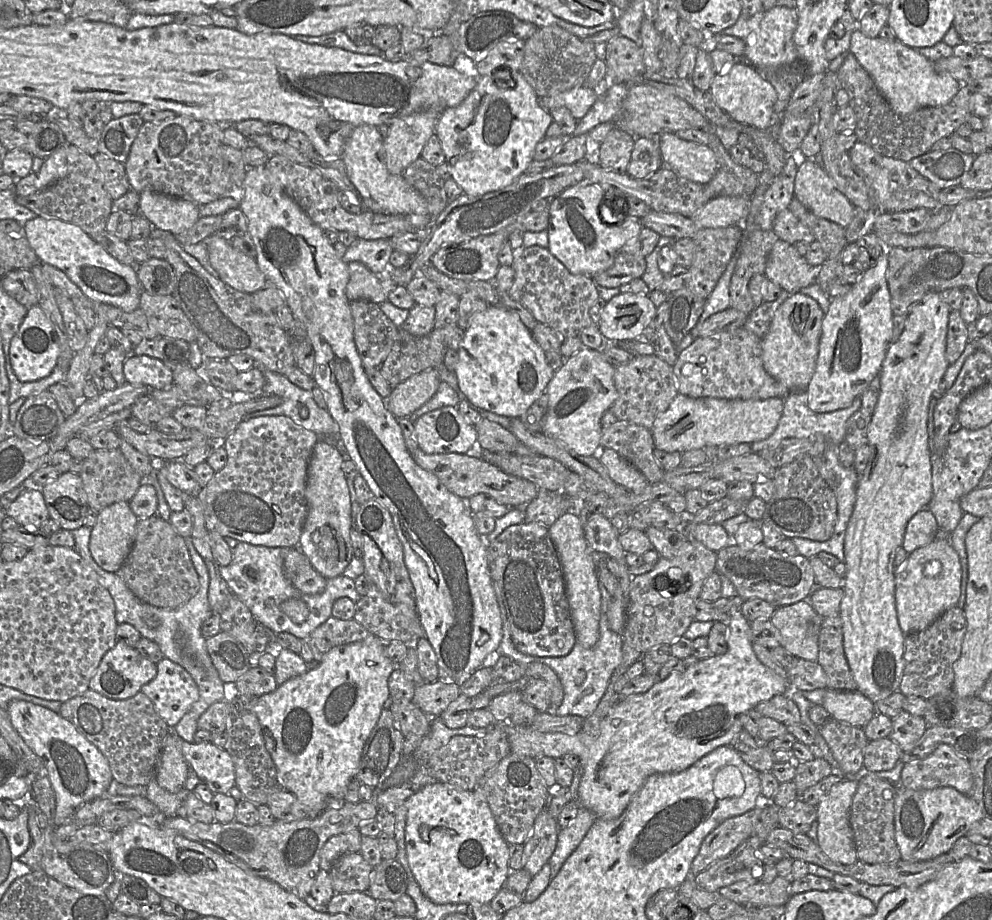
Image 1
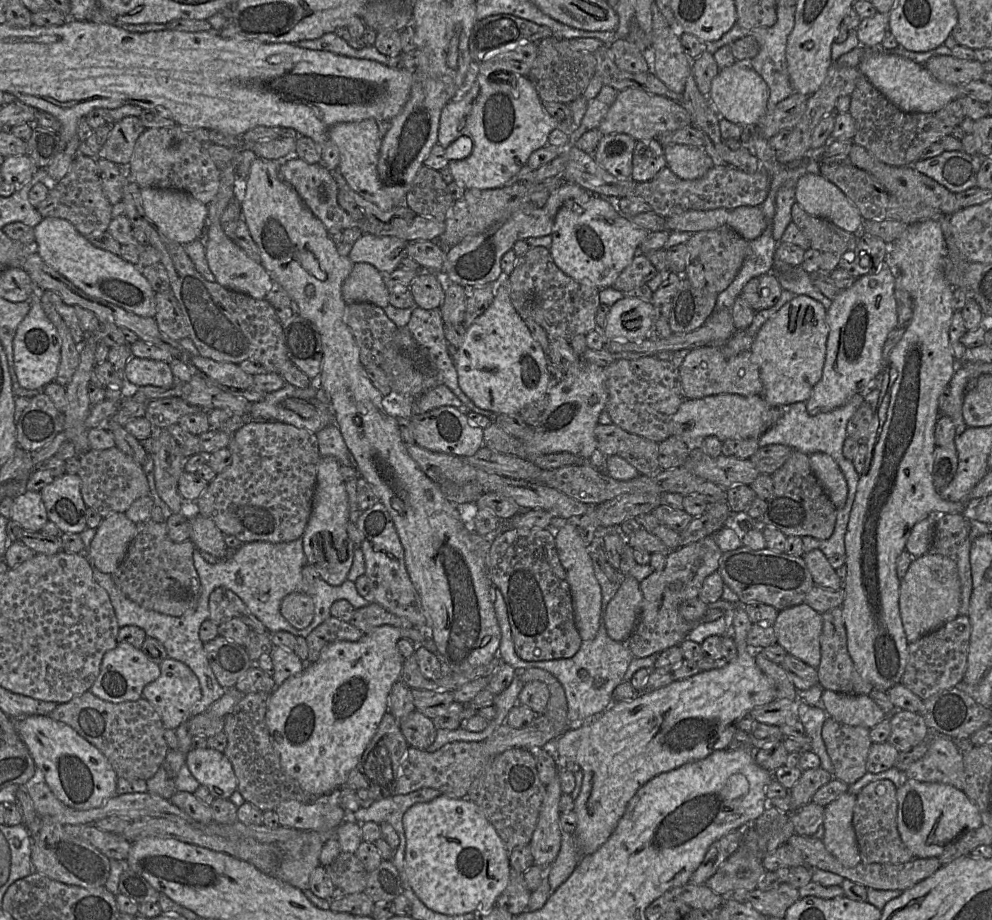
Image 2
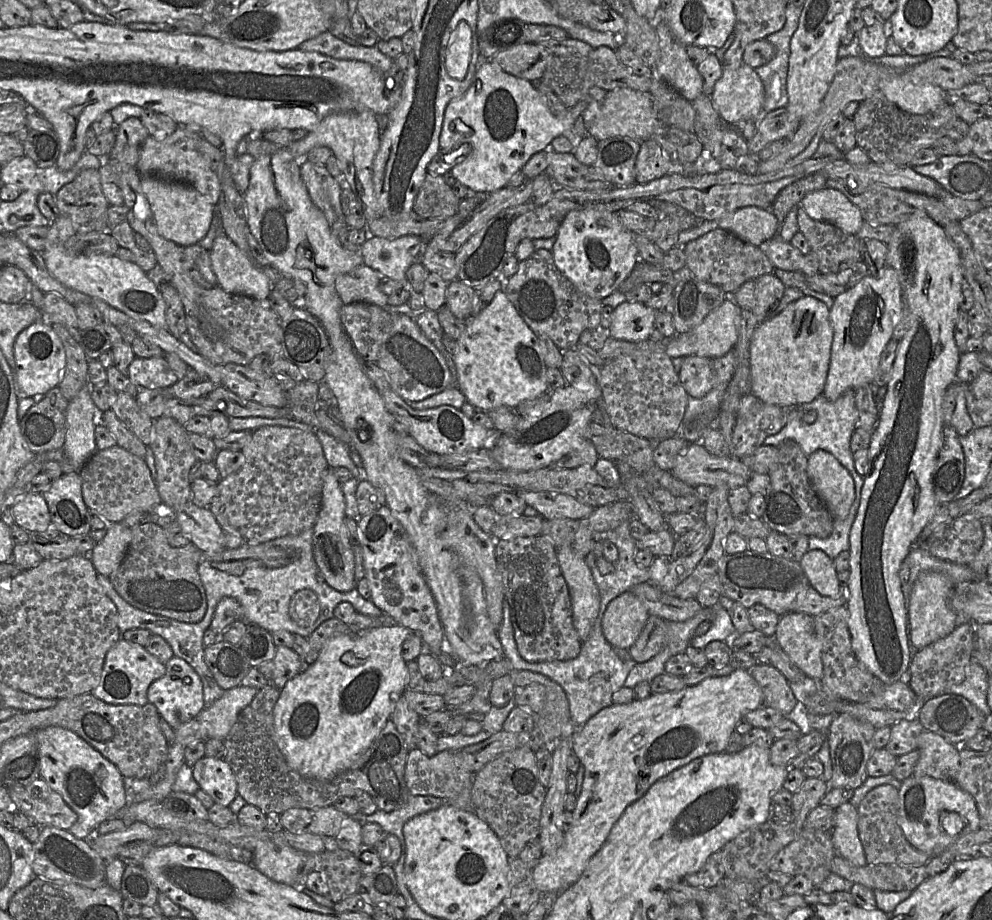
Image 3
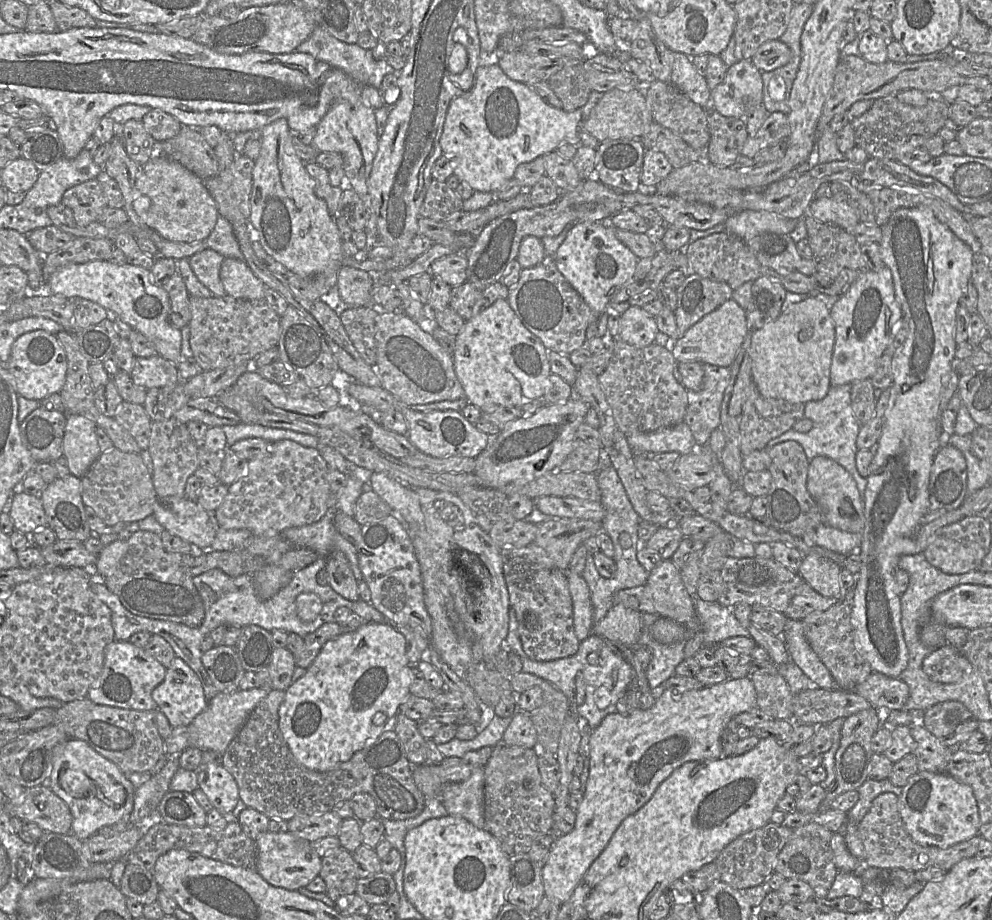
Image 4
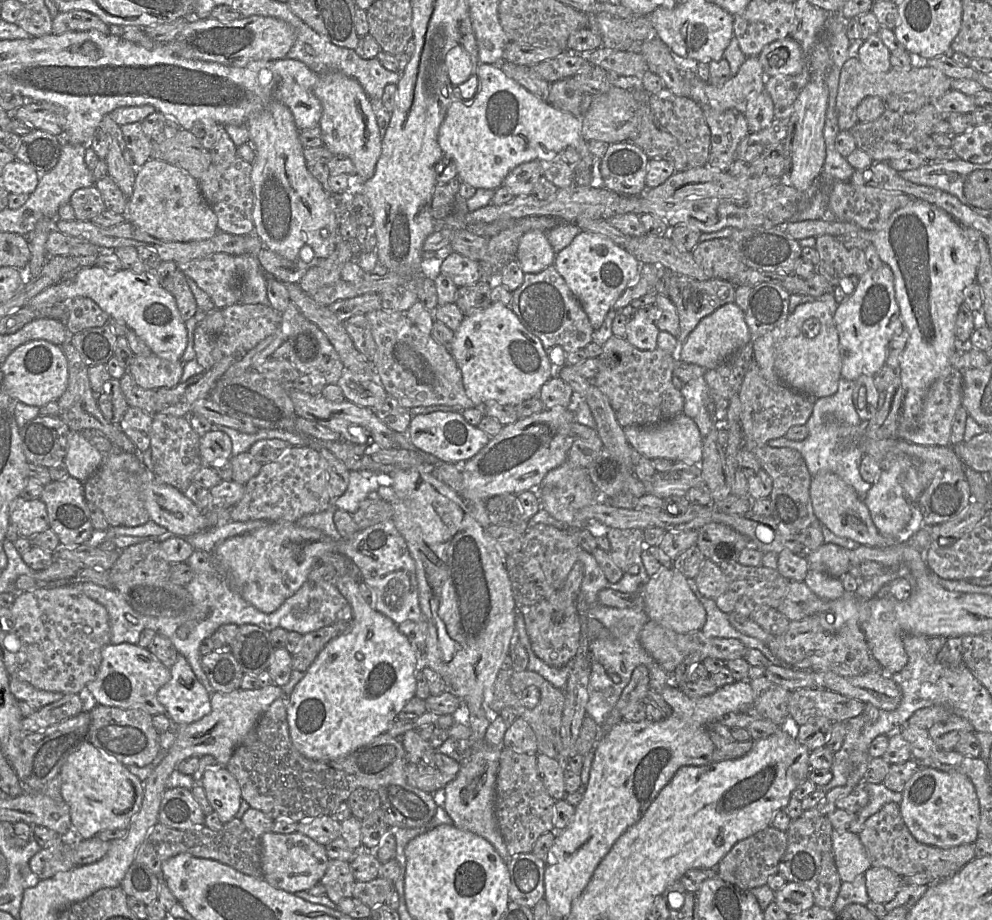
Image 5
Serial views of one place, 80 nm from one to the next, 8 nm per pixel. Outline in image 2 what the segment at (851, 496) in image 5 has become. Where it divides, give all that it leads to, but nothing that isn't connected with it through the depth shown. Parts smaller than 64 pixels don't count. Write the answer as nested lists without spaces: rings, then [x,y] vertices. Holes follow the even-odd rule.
[[[817,452],[810,455],[810,467],[833,505],[837,509],[844,506],[848,486],[845,476],[835,460],[828,454]]]

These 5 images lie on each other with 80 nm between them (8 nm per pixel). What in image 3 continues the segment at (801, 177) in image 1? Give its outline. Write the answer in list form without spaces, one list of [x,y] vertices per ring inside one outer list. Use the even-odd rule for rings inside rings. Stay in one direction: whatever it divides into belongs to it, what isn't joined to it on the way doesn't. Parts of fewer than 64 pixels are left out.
[[[832,188],[806,194],[800,206],[812,219],[831,223],[849,234],[856,235],[864,222],[859,208],[842,192]]]

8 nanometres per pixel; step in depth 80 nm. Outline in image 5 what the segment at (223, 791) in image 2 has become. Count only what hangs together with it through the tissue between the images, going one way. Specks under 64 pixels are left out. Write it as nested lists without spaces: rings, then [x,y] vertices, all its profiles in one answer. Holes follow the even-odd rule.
[[[226,767],[207,769],[201,780],[201,786],[223,824],[235,818],[241,804],[241,788]]]

